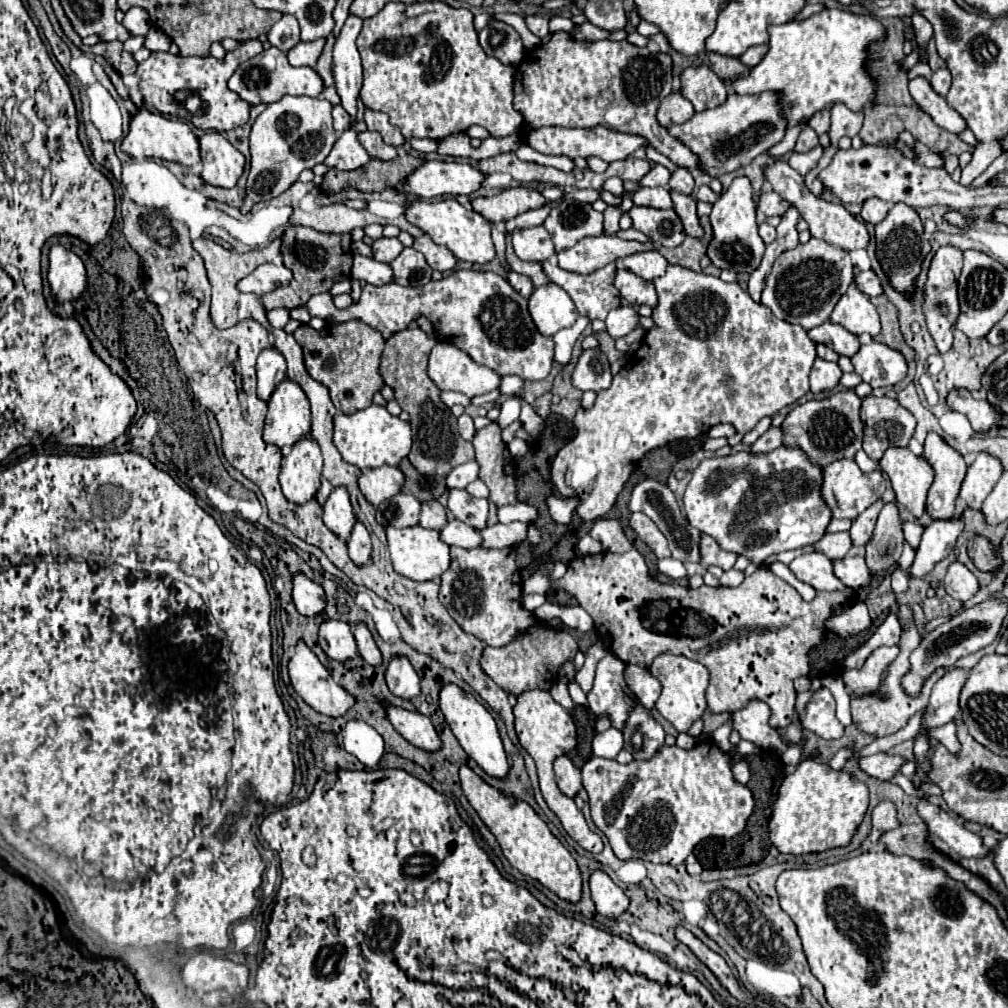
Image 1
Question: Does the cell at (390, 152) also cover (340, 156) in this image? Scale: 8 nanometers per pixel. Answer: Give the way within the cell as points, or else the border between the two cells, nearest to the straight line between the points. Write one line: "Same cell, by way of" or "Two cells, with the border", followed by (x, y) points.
Two cells, with the border (357, 134), (360, 144), (362, 144), (362, 146), (366, 149), (366, 152), (370, 155), (371, 159)

